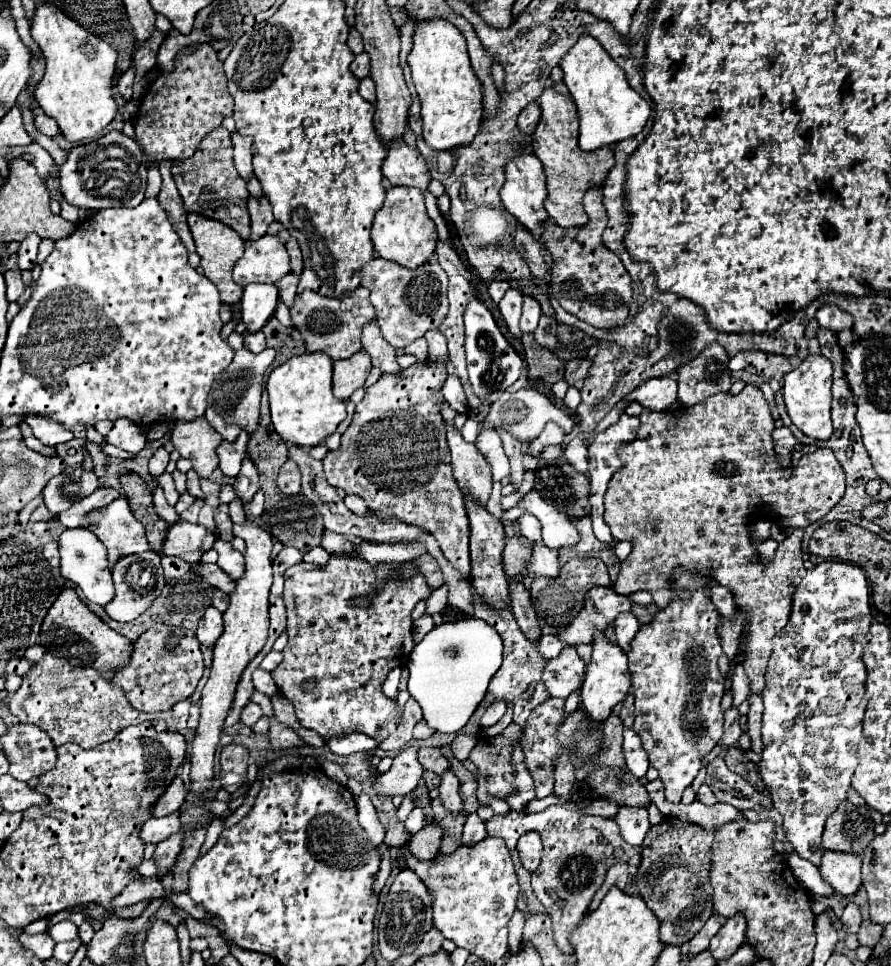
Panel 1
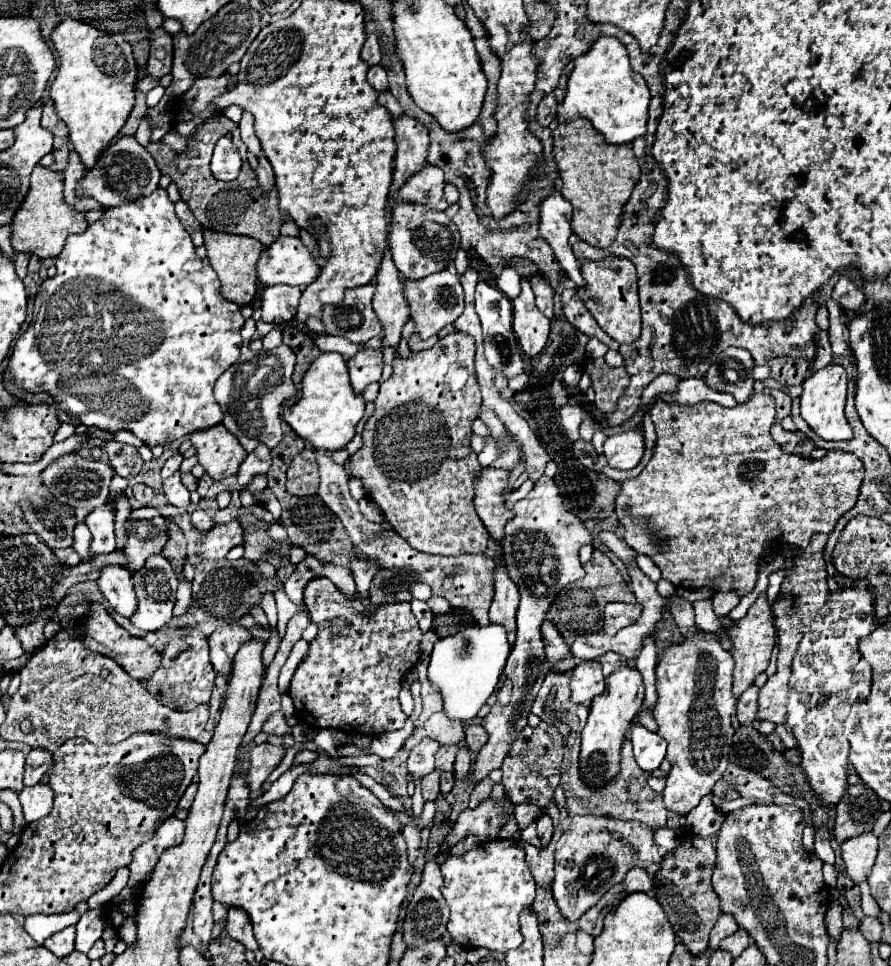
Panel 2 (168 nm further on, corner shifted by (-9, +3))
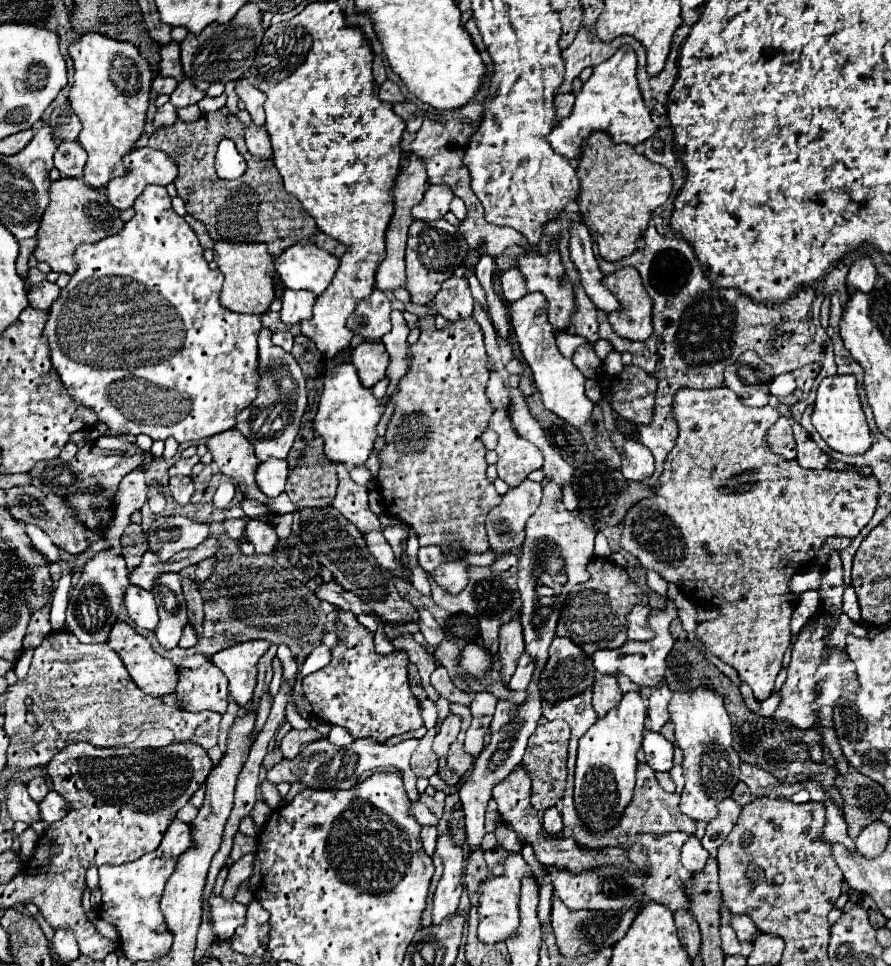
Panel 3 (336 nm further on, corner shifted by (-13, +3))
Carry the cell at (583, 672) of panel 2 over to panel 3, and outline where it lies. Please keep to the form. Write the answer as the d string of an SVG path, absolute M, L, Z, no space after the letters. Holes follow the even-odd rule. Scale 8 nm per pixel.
M600 676L594 684L594 696L592 704L598 716L606 716L610 708L618 706L618 700L622 700L622 690L614 676Z

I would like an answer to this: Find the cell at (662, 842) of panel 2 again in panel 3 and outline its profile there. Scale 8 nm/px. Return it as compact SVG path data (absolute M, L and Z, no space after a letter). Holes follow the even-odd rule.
M690 836L686 840L686 844L682 846L682 856L680 856L680 862L682 866L688 870L688 872L700 872L706 862L708 862L708 850L700 844L700 840L696 836Z

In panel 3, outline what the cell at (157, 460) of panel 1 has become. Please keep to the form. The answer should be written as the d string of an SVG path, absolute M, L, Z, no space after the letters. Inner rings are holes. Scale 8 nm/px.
M192 456L192 458L178 458L172 468L170 468L170 476L190 476L192 466L200 462L200 456Z

